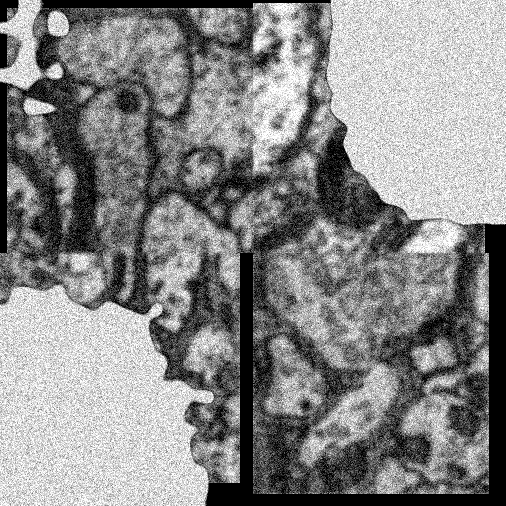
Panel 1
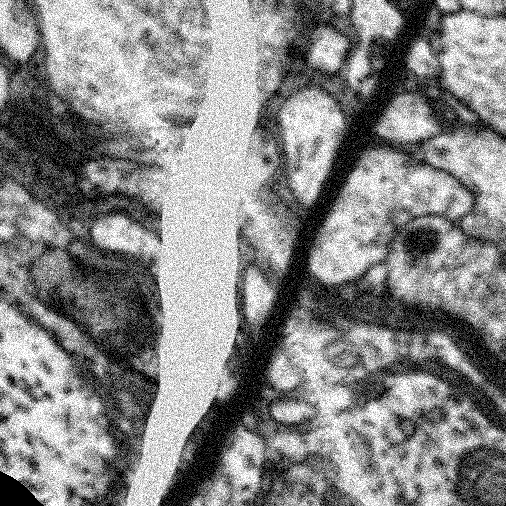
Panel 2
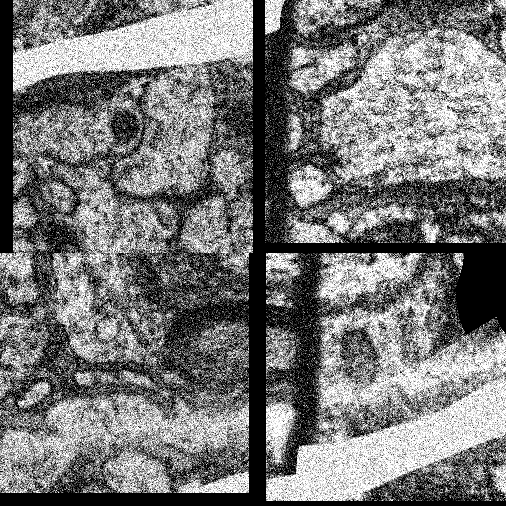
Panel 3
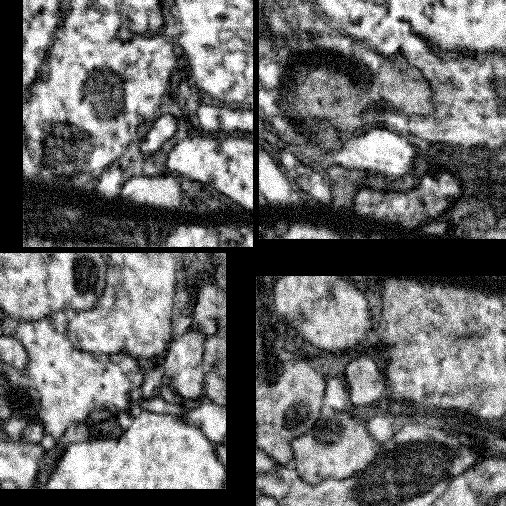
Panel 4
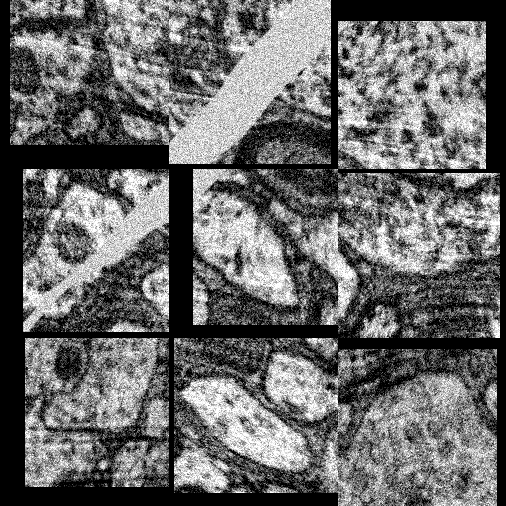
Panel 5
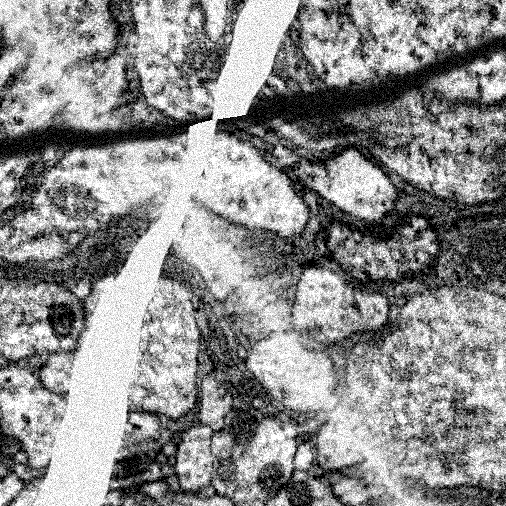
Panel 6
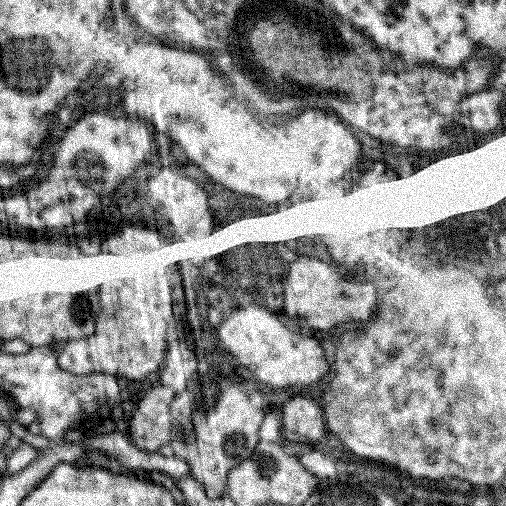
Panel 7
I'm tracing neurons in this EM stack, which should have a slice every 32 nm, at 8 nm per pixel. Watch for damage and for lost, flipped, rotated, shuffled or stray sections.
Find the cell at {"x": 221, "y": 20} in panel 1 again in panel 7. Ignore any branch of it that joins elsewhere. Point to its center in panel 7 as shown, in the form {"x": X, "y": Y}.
{"x": 151, "y": 423}

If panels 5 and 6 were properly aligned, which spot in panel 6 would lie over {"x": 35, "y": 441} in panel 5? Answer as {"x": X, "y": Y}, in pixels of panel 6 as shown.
{"x": 37, "y": 404}

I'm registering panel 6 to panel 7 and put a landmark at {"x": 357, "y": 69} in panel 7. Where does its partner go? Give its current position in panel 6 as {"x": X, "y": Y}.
{"x": 398, "y": 111}

